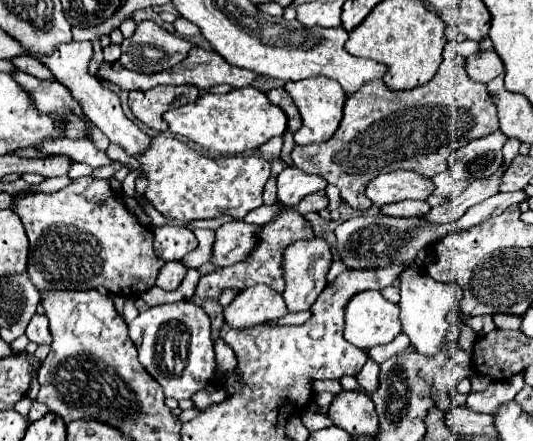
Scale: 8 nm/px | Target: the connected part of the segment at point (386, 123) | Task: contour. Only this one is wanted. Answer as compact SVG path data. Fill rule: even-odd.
M453 42L447 44L443 52L443 62L437 70L437 74L423 86L411 88L411 90L391 90L383 82L369 82L363 86L363 90L347 96L345 108L343 108L343 120L333 138L321 144L309 144L309 146L295 146L291 152L293 166L307 174L323 176L329 184L335 184L341 190L341 198L359 210L365 210L371 206L369 198L365 196L365 186L369 180L383 172L391 170L409 170L409 168L437 168L437 170L415 170L417 174L425 178L433 178L439 172L447 170L449 156L459 150L461 146L469 144L471 140L483 138L487 134L493 134L499 130L497 120L497 108L491 102L485 84L471 82L465 74L465 60L457 50L453 48Z

